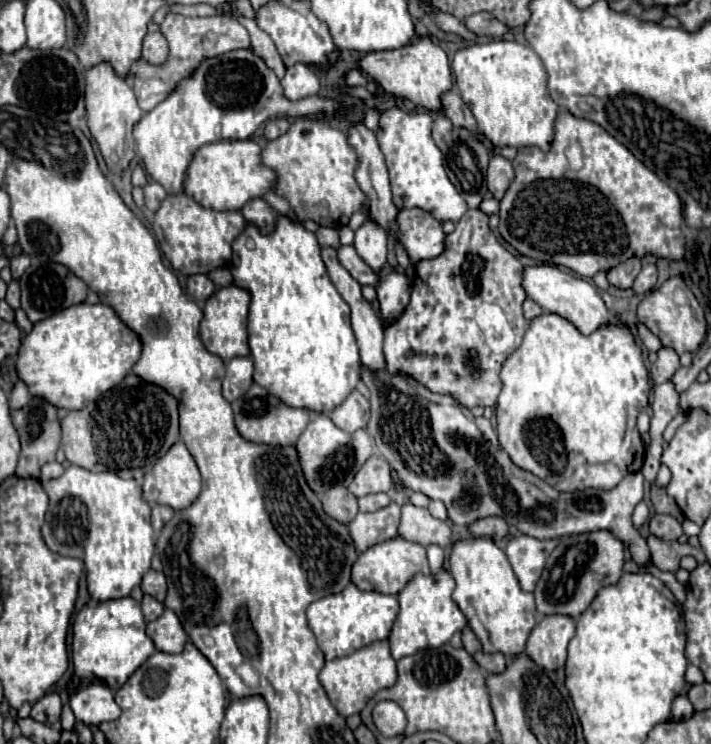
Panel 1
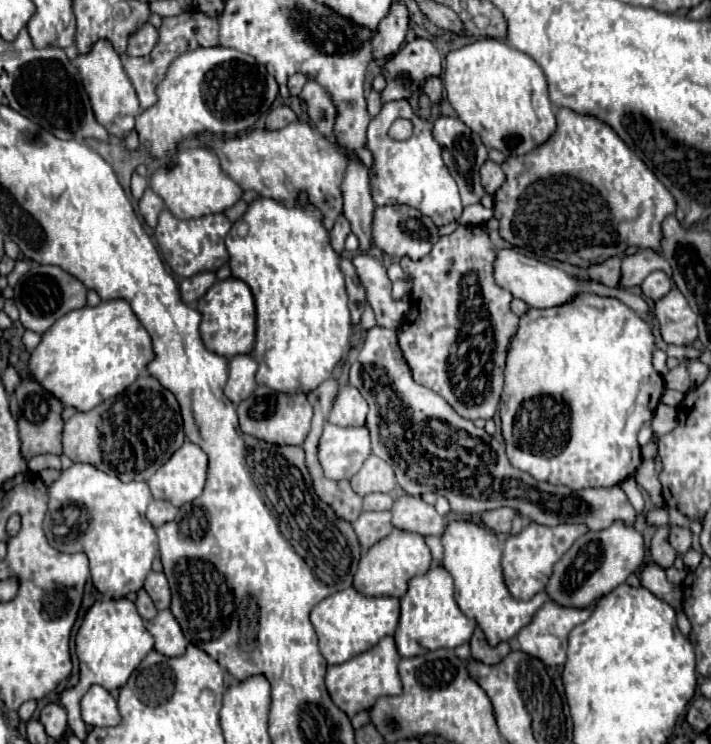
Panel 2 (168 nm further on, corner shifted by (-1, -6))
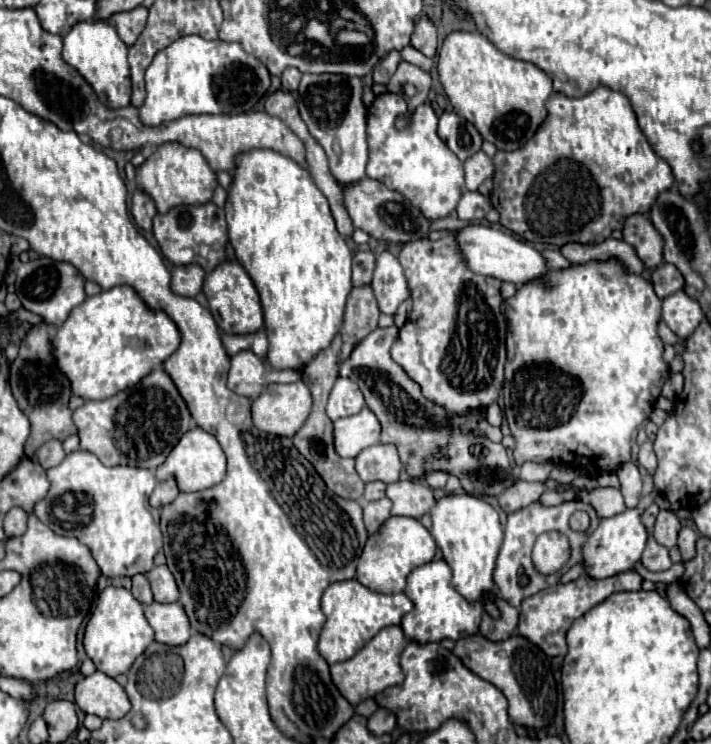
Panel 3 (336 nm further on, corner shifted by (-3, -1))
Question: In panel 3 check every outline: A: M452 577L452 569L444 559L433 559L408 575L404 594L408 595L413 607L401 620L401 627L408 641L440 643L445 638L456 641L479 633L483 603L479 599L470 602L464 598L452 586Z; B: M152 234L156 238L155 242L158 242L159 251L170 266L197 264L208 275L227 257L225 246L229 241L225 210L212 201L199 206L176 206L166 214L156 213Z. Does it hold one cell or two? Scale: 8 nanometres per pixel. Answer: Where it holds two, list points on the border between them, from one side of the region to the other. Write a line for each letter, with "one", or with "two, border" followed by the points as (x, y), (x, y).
A: one
B: one

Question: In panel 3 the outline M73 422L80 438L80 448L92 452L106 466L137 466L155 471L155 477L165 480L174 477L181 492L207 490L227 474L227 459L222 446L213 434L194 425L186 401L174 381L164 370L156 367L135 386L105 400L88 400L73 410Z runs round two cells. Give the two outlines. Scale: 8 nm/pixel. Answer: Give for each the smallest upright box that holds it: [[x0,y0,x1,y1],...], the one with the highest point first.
[[73,367,194,471],[155,425,227,492]]

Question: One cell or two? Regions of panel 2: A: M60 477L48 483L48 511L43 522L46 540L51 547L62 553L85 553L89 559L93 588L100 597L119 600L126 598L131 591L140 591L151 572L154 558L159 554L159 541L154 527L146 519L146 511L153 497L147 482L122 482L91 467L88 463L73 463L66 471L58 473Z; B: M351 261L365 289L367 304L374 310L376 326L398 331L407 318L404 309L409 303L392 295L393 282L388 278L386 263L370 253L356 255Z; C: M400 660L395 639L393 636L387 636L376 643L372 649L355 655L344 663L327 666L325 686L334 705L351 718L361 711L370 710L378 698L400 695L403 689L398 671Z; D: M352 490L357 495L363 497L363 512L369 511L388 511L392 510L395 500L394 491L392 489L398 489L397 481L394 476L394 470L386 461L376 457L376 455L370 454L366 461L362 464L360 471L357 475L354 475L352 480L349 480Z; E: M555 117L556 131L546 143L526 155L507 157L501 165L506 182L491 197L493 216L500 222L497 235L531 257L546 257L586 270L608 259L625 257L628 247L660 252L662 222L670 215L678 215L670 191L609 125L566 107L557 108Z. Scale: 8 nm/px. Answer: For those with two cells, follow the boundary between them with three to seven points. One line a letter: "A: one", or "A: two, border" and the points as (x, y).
A: one
B: one
C: one
D: two, border (391, 494), (386, 492), (370, 492), (363, 497)
E: one

